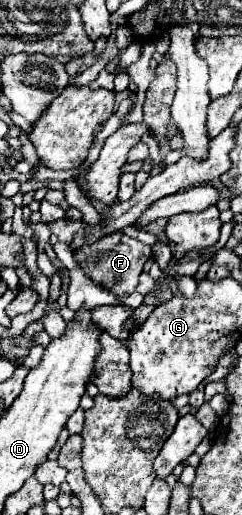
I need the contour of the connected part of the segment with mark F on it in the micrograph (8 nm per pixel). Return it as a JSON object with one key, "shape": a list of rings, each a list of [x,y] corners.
{"shape":[[[110,234],[74,250],[74,258],[86,276],[116,296],[128,296],[136,290],[138,276],[142,274],[142,266],[150,256],[152,256],[150,246],[122,234]]]}

